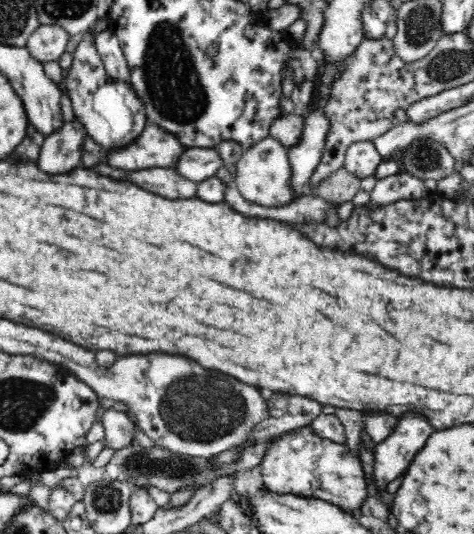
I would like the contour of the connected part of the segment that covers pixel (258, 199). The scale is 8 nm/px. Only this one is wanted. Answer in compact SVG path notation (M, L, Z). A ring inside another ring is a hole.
M269 135L243 151L242 156L236 162L234 180L241 196L249 205L280 208L291 205L295 201L290 191L291 174L288 149Z

